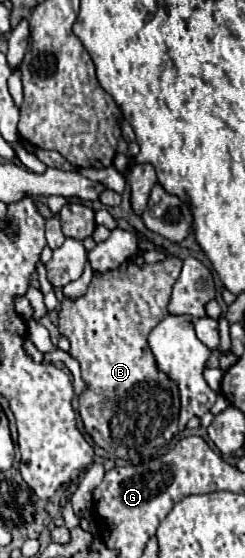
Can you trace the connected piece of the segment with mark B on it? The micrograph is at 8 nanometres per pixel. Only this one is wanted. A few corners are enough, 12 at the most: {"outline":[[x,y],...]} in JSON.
{"outline":[[126,260],[60,302],[80,418],[108,454],[148,462],[178,434],[154,366],[182,260]]}

